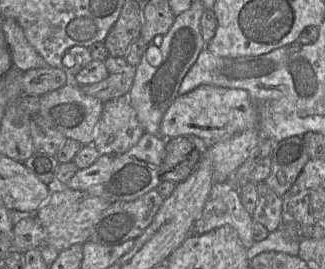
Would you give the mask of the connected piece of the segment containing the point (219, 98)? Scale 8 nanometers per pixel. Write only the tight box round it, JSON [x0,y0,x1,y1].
[160,85,258,144]

